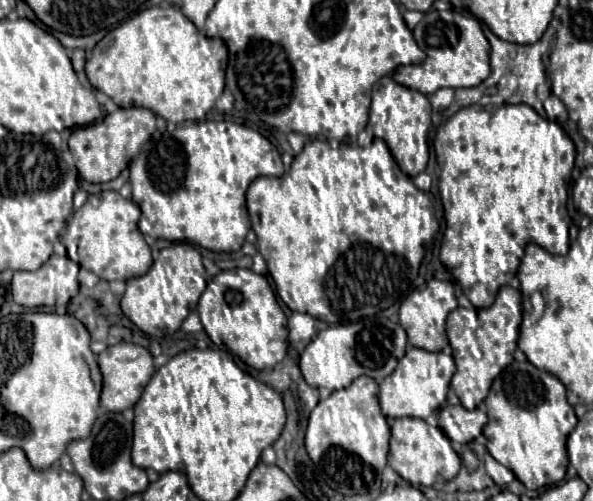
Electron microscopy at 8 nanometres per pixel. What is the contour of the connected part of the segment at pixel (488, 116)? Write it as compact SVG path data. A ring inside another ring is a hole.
M505 104L493 112L467 106L437 130L433 146L441 170L439 192L445 208L440 261L455 276L475 308L491 306L497 290L515 276L529 242L539 244L551 254L565 254L569 250L570 219L566 202L575 146L561 126L541 118L527 104Z

